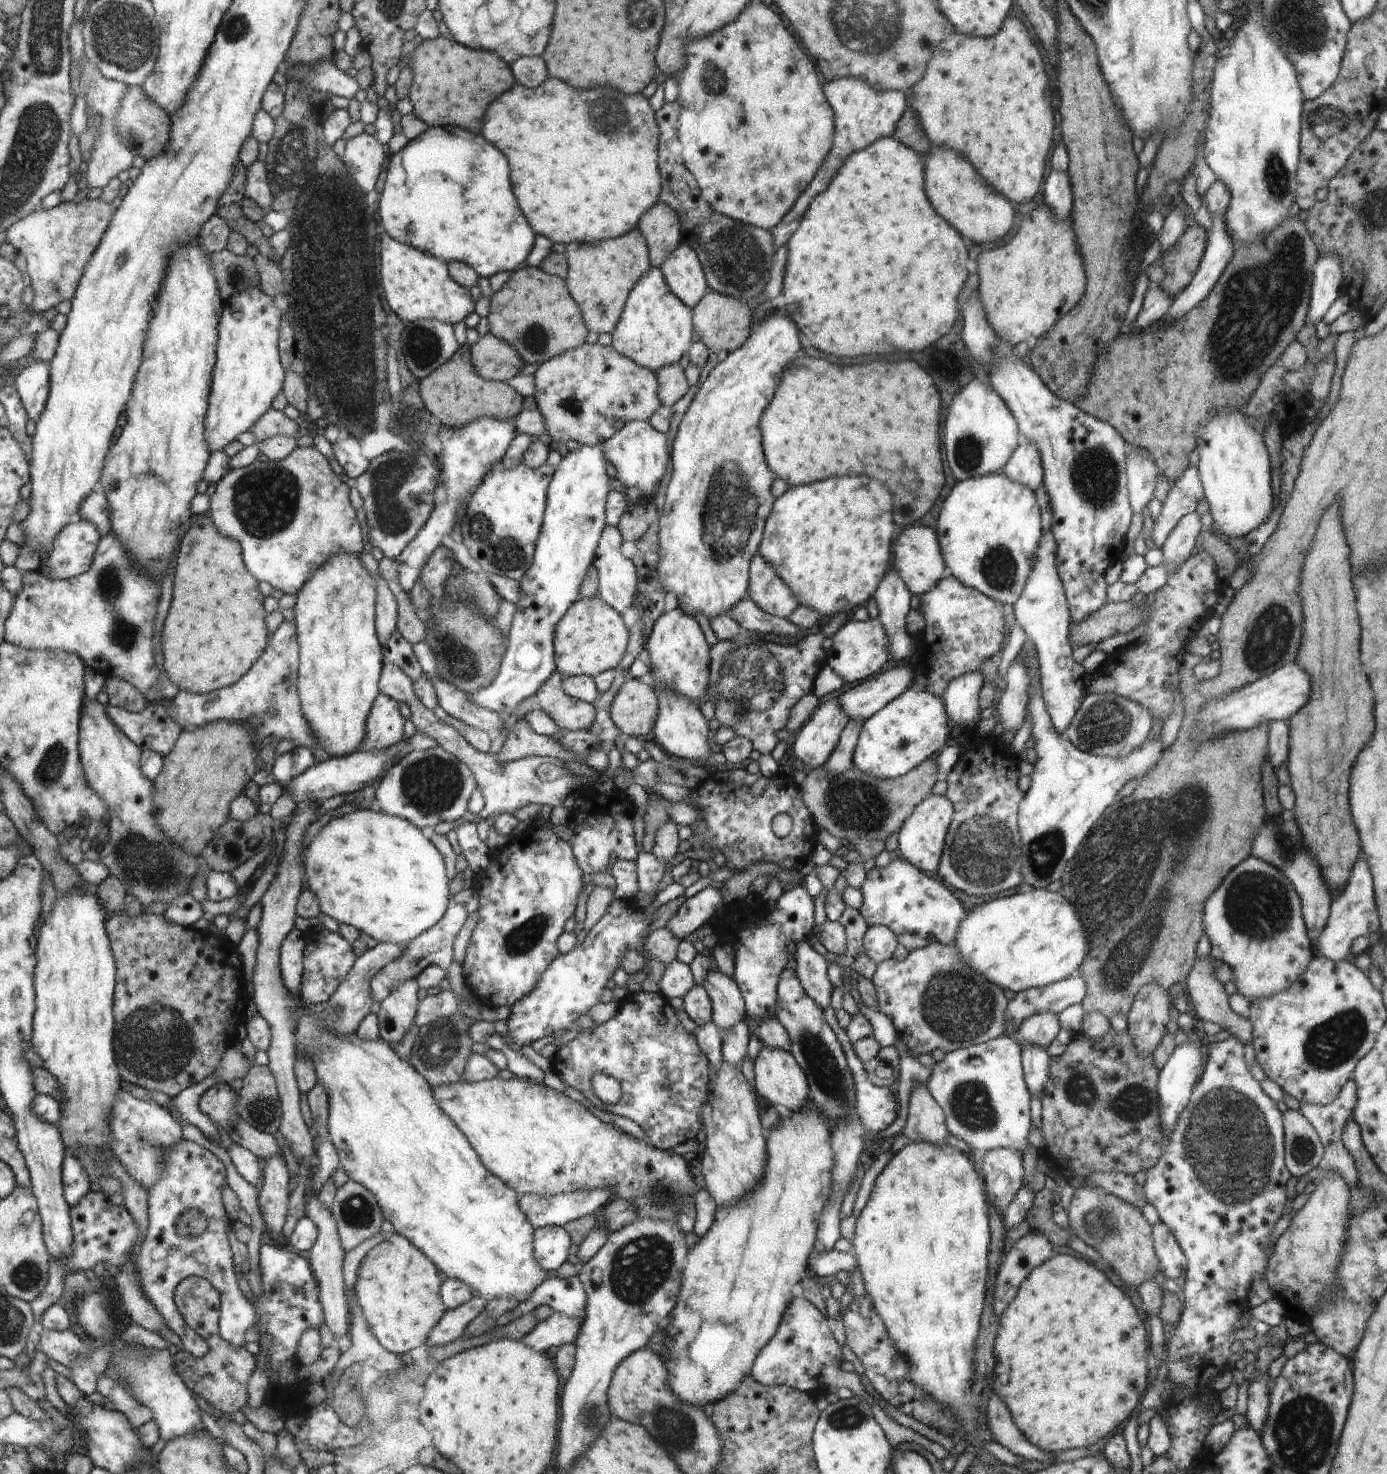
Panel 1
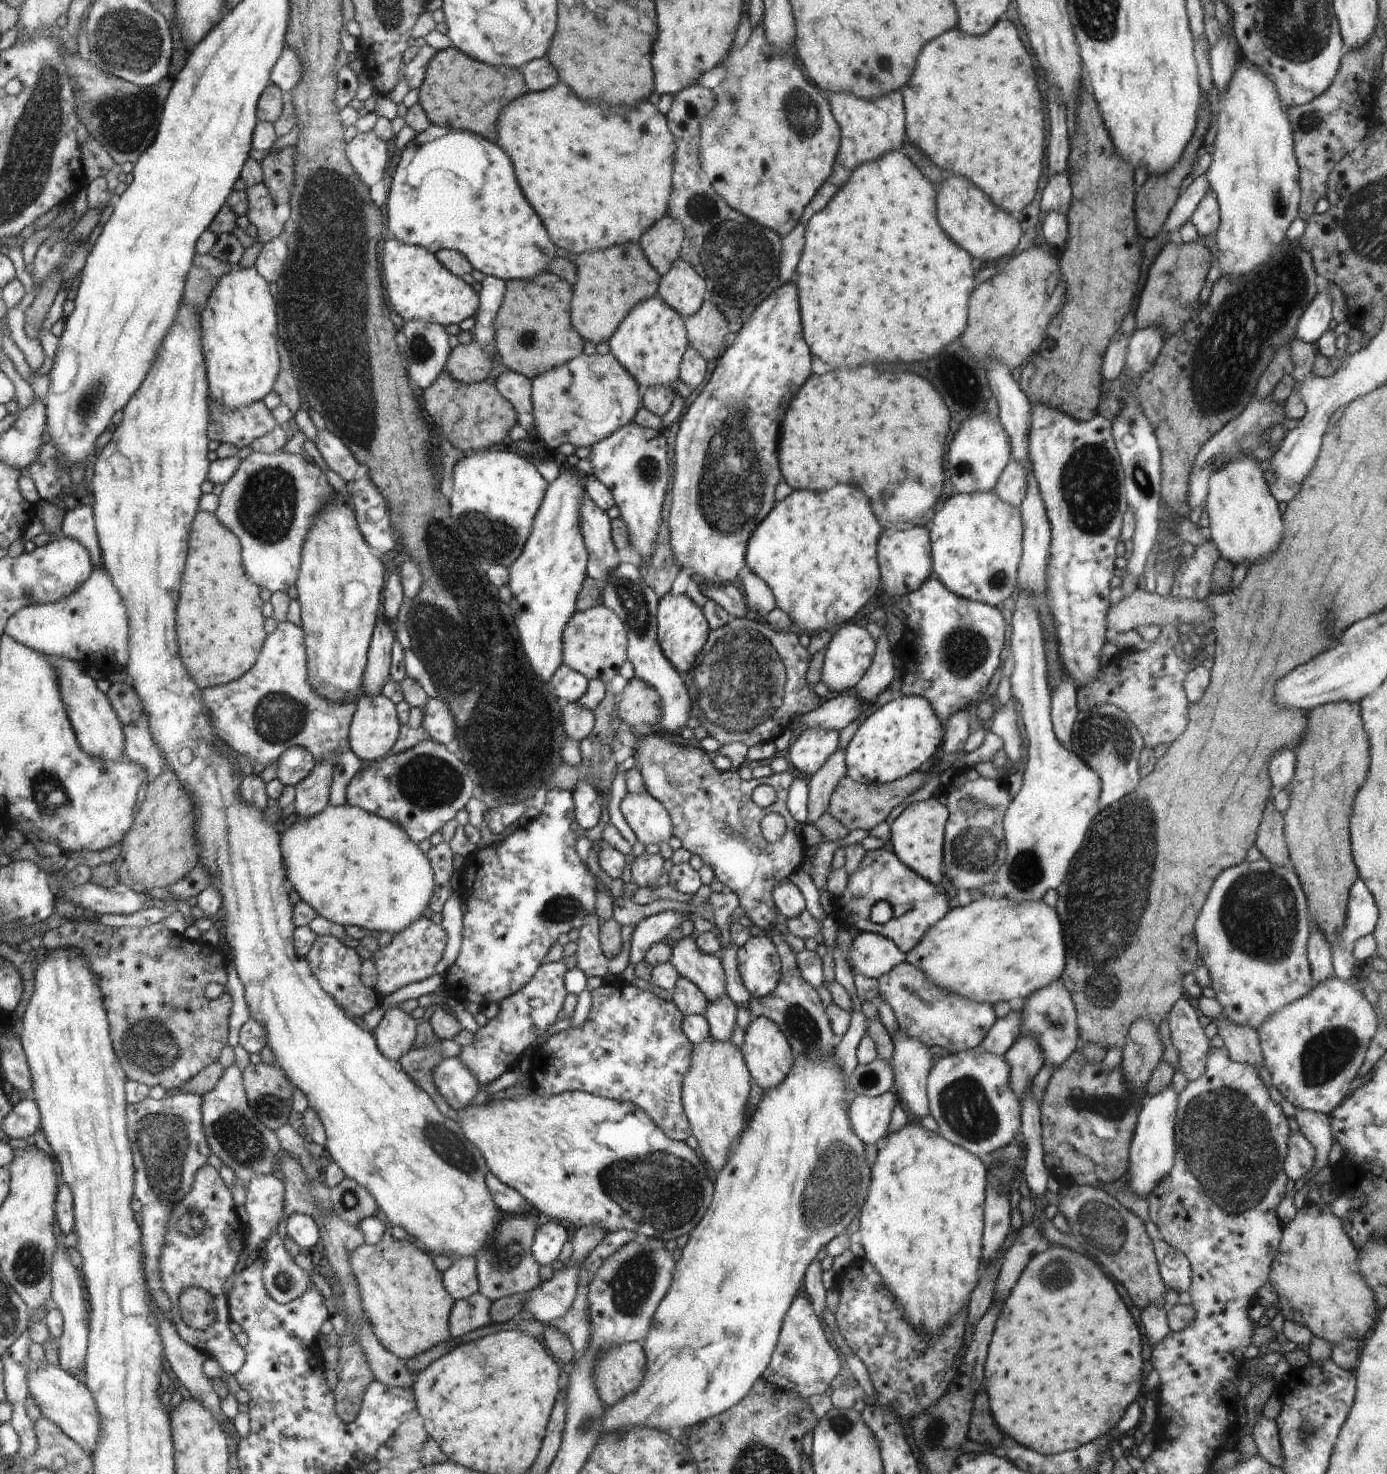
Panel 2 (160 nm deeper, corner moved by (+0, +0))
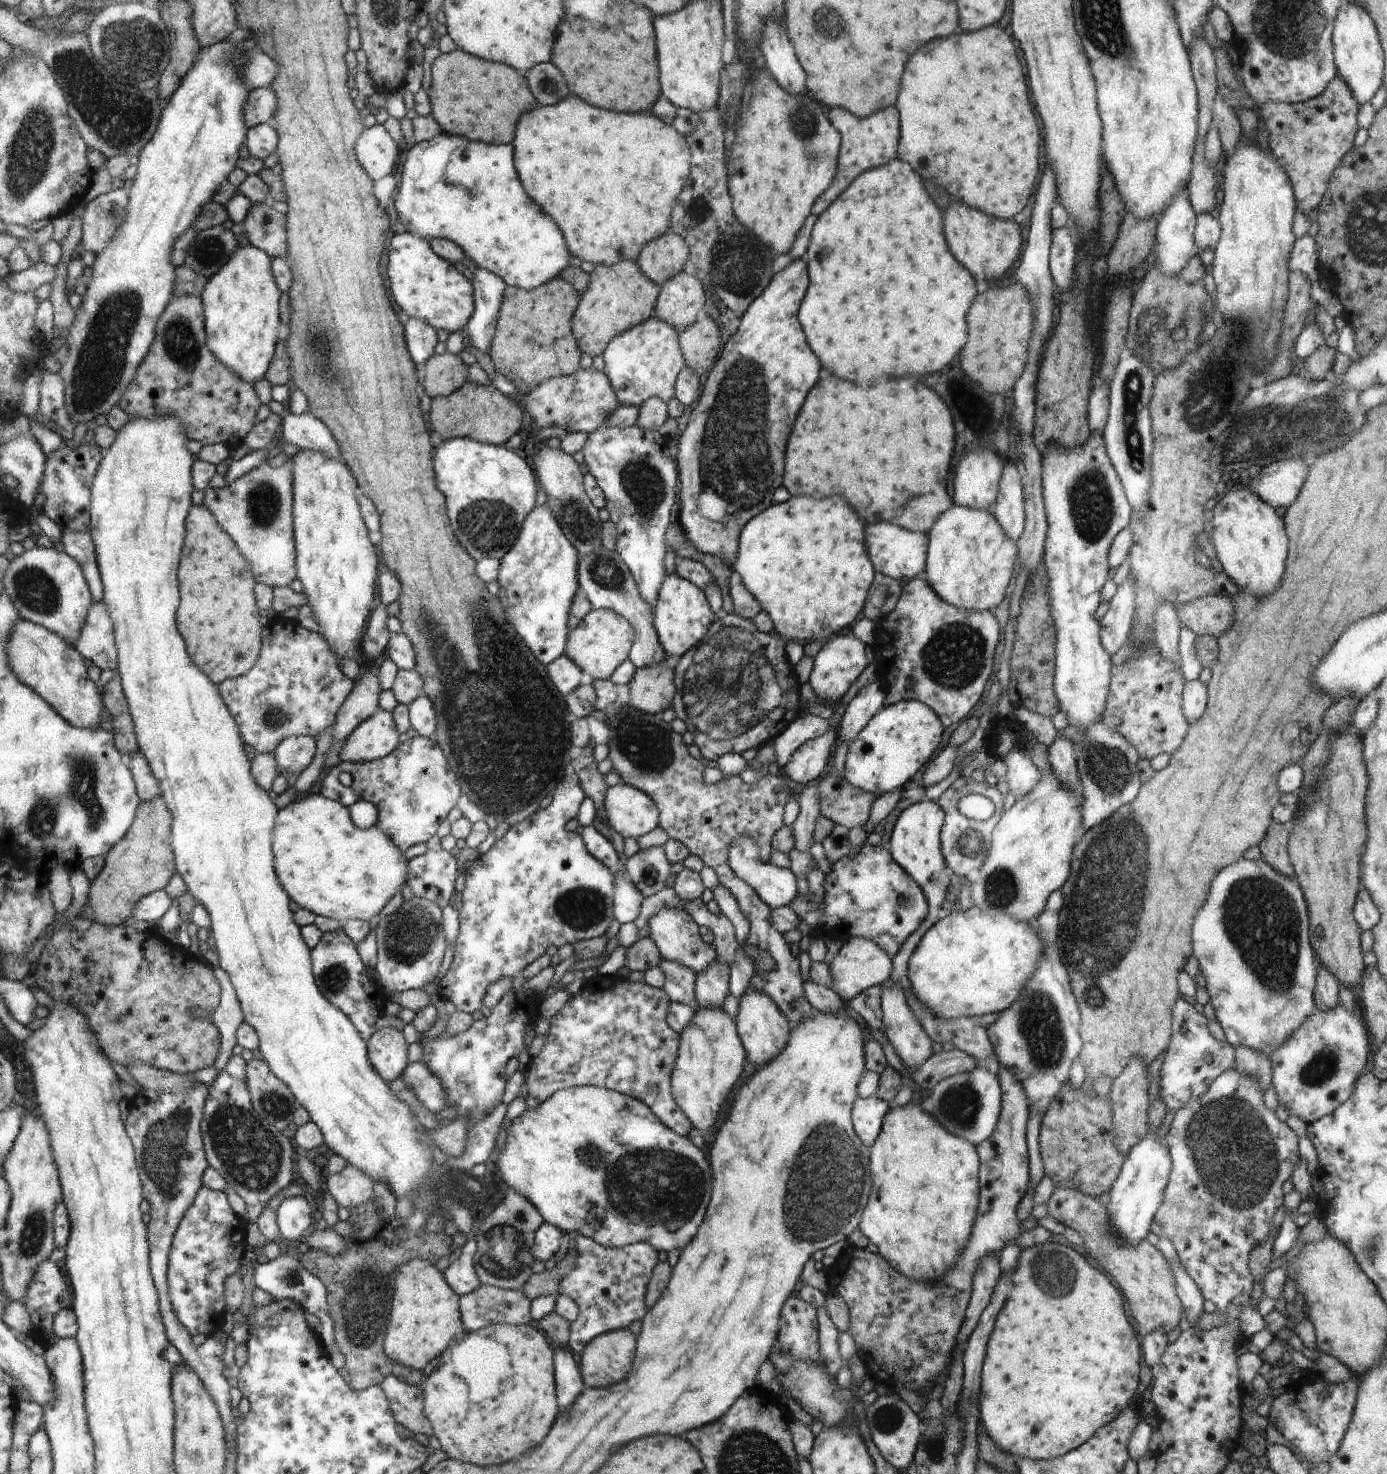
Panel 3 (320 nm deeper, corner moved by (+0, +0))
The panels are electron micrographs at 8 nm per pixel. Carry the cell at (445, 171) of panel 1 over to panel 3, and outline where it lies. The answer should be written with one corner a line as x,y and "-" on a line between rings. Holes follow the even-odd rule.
441,132
440,135
437,134
430,141
415,144
408,152
408,157
403,168
402,180
398,180
399,185
395,193
395,207
399,214
399,223
407,222
411,226
411,233
420,235
428,242
430,239
438,237
452,240
463,250
466,256
470,256
474,260
478,267
497,274
505,282
506,286
520,287
524,290
536,289
540,285
560,277
568,266
572,266
570,264
571,254
565,238
562,236
562,232
560,232
559,225
554,224
554,220
546,214
546,211
541,206
538,206
536,202
532,202
526,196
524,188
520,186
520,178
518,178
518,172
514,168
514,158
512,158
512,146
510,144
506,144
506,146
493,145
489,142
473,141
460,135
444,134

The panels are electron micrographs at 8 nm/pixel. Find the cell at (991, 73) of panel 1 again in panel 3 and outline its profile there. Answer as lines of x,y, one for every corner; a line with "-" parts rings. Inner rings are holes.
988,26
988,30
972,34
962,32
952,34
952,38
926,42
920,48
920,54
908,62
908,70
904,70
904,90
900,90
900,102
894,105
900,110
902,131
898,158
912,164
922,178
936,182
970,208
984,210
986,214
1004,220
1010,220
1028,204
1040,172
1040,128
1030,104
1016,48
1002,28

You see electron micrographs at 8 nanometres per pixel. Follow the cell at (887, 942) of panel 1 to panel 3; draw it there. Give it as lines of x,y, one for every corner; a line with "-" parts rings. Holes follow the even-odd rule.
846,937
837,956
829,964
831,974
831,989
836,991
846,1005
857,994
870,989
871,986
881,985
886,981
892,970
891,958
886,951
870,939
862,937

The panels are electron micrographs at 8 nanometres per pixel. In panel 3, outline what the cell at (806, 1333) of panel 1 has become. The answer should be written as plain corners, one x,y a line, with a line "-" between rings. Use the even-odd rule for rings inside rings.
792,1295
780,1313
777,1341
785,1353
797,1359
818,1363
826,1369
819,1351
817,1310
810,1303

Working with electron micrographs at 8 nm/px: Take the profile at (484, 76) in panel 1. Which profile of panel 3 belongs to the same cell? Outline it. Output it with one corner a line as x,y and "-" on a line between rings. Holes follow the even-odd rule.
460,49
441,53
432,62
431,69
432,85
426,94
431,102
431,115
439,122
444,134
460,135
493,145
508,144
514,140
520,115
528,113
538,104
531,87
528,88
530,80
522,74
510,66
478,58

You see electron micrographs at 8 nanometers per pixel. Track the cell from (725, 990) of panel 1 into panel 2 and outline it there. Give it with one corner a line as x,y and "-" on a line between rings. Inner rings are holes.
690,925
684,933
675,937
676,943
671,946
669,961
680,977
699,986
711,1001
718,995
726,995
726,975
718,955
705,953
697,945
697,940
691,936
693,927

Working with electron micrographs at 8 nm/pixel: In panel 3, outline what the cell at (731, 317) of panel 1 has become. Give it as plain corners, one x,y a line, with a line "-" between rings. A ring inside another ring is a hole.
710,316
695,322
680,333
680,346
686,366
692,369
701,378
704,372
709,372
715,365
714,360
720,350
718,340
718,326

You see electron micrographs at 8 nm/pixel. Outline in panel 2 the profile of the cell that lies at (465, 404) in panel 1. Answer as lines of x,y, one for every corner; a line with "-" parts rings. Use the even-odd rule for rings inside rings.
446,371
423,390
424,408
433,418
436,426
442,430
453,447
462,451
482,450
489,446
498,446
509,442
510,429
519,422
518,411
508,399
496,390
495,385
485,381
464,384
451,378

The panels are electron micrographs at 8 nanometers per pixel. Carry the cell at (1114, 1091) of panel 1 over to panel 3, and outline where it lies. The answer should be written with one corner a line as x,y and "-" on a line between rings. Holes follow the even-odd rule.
1068,1087
1057,1095
1041,1120
1039,1143
1044,1174
1051,1178
1055,1187
1078,1189
1084,1194
1097,1198
1110,1192
1111,1186
1118,1180
1123,1162
1126,1160
1115,1146
1114,1112
1111,1110
1108,1096
1106,1099
1099,1099
1096,1096
1090,1100
1083,1094
1082,1089
1074,1092

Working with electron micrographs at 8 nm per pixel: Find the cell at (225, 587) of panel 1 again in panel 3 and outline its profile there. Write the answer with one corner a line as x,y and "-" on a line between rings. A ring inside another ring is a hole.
204,504
194,505
191,508
191,513
188,517
188,538
186,538
186,546
184,546
184,558
182,558
182,566
180,566
180,582
182,582
182,608
180,608
180,632
184,634
184,638
188,638
188,648
190,648
190,654
192,658
197,662
201,669
204,669
208,673
212,680
219,685
222,681
227,679
235,679
238,677
244,677
250,672
252,666
258,660
258,652
260,650
260,630
263,630
260,626
260,620
258,620
258,606
256,606
256,600
254,600
254,576
250,572
251,564
246,560
245,556
242,556
236,548
236,544
232,542
232,537
219,525
219,521
216,515

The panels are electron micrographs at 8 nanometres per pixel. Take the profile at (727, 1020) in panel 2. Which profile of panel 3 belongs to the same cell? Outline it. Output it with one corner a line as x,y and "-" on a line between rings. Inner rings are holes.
720,958
701,970
695,982
695,1002
701,1007
720,1007
728,994
729,964

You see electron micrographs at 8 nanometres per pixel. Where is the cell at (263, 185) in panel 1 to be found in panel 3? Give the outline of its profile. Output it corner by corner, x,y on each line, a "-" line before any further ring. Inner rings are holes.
270,201
251,203
242,222
249,244
266,251
272,259
287,256
286,225
286,215
272,208

